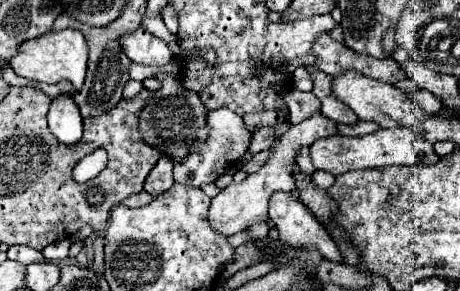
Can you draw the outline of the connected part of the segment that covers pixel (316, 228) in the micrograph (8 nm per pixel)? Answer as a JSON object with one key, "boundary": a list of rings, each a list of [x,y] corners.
{"boundary":[[[275,192],[269,200],[269,218],[279,232],[279,240],[287,246],[307,248],[315,244],[327,260],[341,262],[341,254],[329,232],[293,194]]]}

